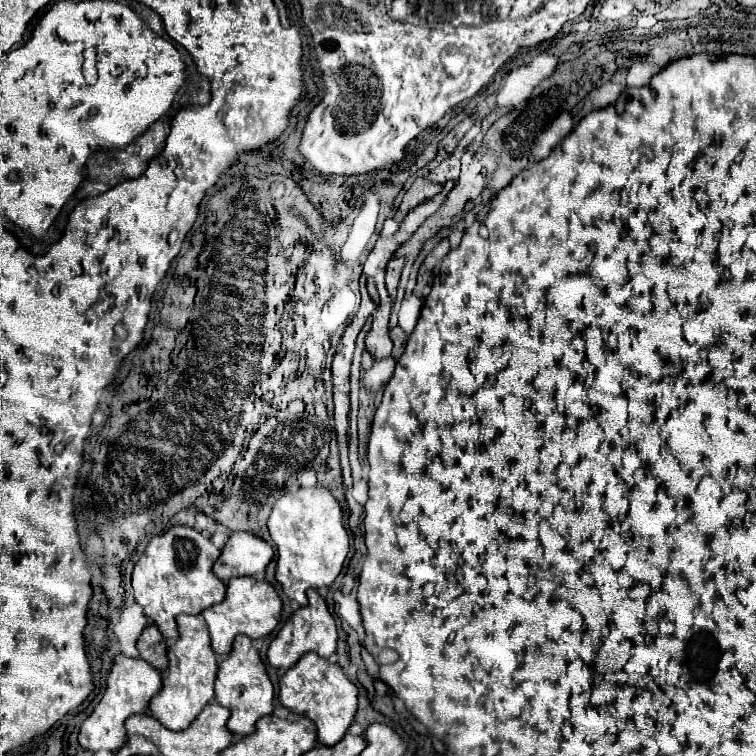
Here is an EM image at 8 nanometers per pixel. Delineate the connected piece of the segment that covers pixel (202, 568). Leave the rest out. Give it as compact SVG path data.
M174 526L168 532L154 536L148 542L146 552L134 564L134 598L142 606L144 614L152 618L166 640L178 638L178 614L200 614L204 608L210 608L212 604L224 600L226 584L212 572L212 564L218 560L218 556L220 550L200 532L188 526Z

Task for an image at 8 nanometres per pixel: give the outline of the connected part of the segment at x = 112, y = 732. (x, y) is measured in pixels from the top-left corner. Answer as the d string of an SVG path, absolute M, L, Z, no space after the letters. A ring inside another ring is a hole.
M118 654L112 662L112 668L106 678L106 692L102 700L96 704L94 712L82 722L78 742L82 748L98 752L98 750L110 750L116 752L126 742L126 728L124 720L132 714L144 712L148 708L150 698L160 690L162 674L146 664L142 658L128 658L124 654Z

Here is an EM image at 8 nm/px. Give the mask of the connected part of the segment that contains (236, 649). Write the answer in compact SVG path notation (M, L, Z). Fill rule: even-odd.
M236 636L232 650L224 656L224 660L220 660L214 692L216 692L216 702L232 712L226 726L228 726L228 730L232 730L238 736L250 734L254 730L256 720L274 710L274 706L272 706L274 686L272 686L272 682L266 674L266 668L248 636Z

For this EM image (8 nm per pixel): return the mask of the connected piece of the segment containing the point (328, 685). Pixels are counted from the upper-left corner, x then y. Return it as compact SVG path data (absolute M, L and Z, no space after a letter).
M304 654L298 664L294 664L280 678L278 700L290 712L302 714L316 724L318 742L322 746L334 746L336 742L340 742L354 720L354 712L358 706L358 688L346 678L344 670L338 664L330 664L318 654Z

